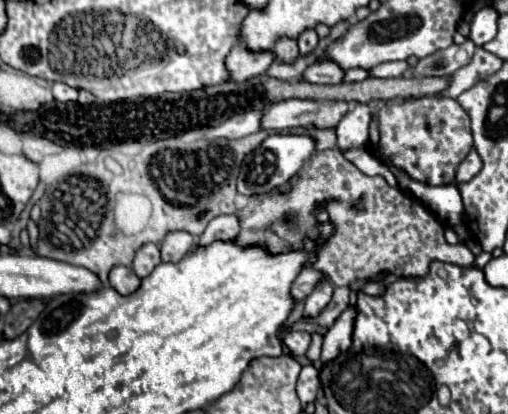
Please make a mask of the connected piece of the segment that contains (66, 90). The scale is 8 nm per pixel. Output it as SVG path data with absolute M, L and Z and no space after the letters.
M62 82L52 84L52 94L60 102L76 102L78 100L78 90L68 84L62 84Z

